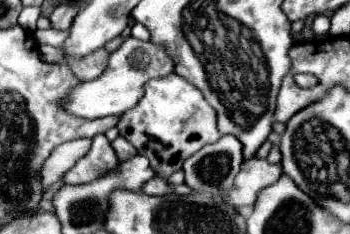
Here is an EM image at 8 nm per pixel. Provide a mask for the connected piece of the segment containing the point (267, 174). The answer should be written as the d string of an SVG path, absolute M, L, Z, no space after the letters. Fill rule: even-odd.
M247 160L245 162L245 170L239 172L233 188L229 188L227 192L223 192L223 202L235 206L235 208L243 208L243 206L253 206L257 200L257 194L271 186L273 182L279 180L279 176L283 174L281 164L271 164L267 160Z

